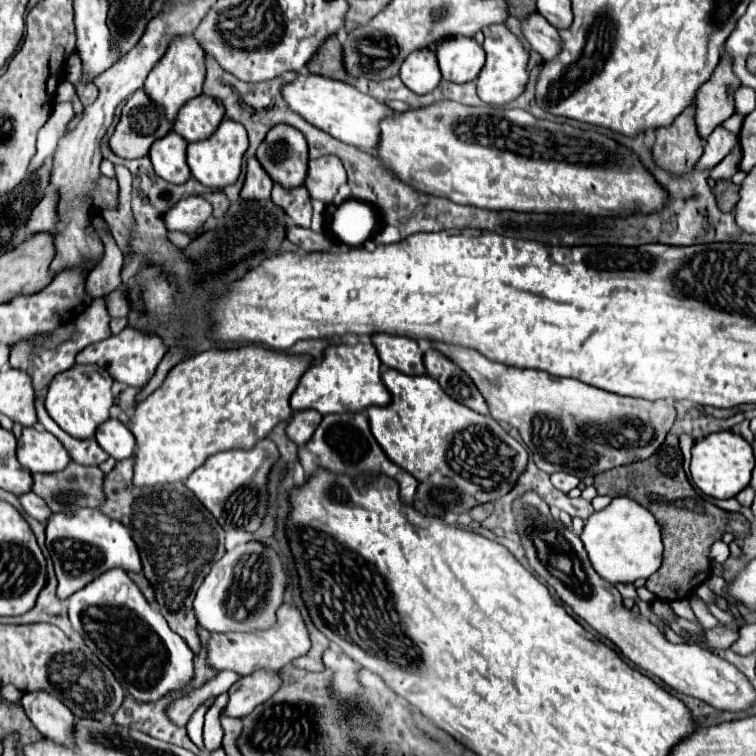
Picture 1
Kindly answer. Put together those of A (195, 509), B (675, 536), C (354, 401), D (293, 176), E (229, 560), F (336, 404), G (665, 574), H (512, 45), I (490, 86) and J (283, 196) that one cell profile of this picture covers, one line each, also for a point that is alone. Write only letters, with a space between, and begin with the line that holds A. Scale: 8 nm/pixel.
A
B G
C F
D
E
H I
J

